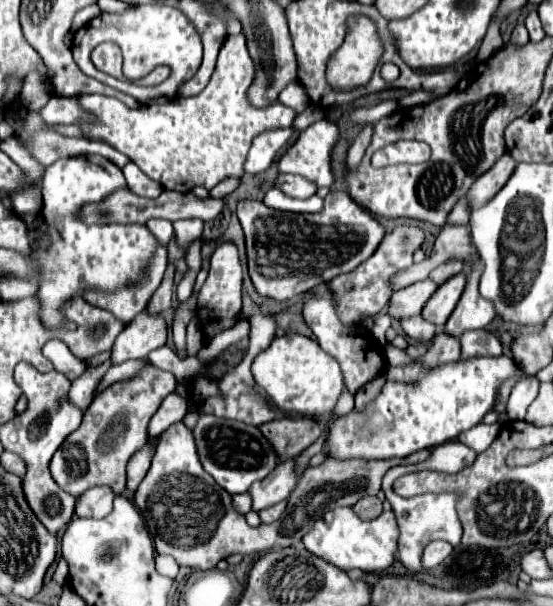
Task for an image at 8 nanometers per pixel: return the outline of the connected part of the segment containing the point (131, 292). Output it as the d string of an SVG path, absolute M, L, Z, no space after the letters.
M166 246L158 247L154 257L150 259L150 269L148 277L134 287L124 287L120 293L102 293L102 291L84 291L82 297L90 303L106 309L116 315L118 321L124 325L132 321L140 311L150 303L150 299L157 290L163 279L167 267L167 248Z

